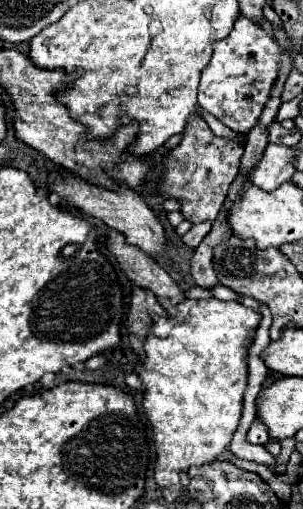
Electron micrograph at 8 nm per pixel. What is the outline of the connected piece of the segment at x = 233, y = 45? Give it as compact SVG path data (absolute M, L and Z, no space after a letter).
M239 17L227 39L221 39L213 47L213 57L203 69L199 83L199 105L215 115L223 125L233 131L247 133L261 115L269 99L273 81L277 79L281 47L267 35L263 27L257 27L247 17Z

